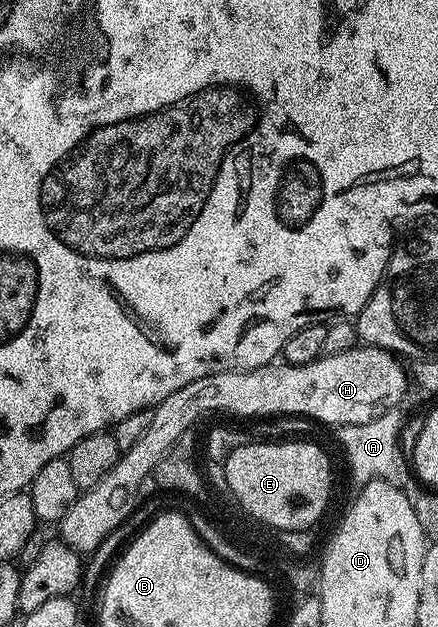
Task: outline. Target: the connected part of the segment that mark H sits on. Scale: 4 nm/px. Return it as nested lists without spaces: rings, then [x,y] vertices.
[[[357,345],[344,352],[331,355],[321,354],[308,365],[292,365],[285,361],[275,361],[266,367],[257,367],[251,371],[212,373],[208,377],[200,377],[200,381],[191,381],[188,385],[184,385],[184,389],[176,389],[176,393],[164,395],[162,402],[153,408],[152,425],[148,425],[144,437],[140,437],[140,441],[136,441],[132,449],[121,452],[116,465],[112,465],[112,469],[108,469],[108,473],[104,473],[104,477],[100,477],[96,485],[81,492],[78,500],[68,509],[68,513],[64,513],[64,517],[60,520],[61,542],[79,553],[96,550],[133,513],[134,506],[137,505],[142,495],[142,485],[153,476],[162,455],[168,453],[184,429],[194,427],[197,420],[201,419],[202,415],[208,413],[211,408],[226,407],[227,413],[235,417],[241,417],[241,415],[274,415],[270,417],[307,415],[308,418],[315,419],[318,423],[331,423],[331,428],[334,429],[348,425],[364,425],[380,417],[380,413],[395,410],[399,406],[398,402],[405,397],[408,371],[407,368],[406,371],[402,368],[402,363],[403,360],[392,351],[385,351],[380,347]]]

